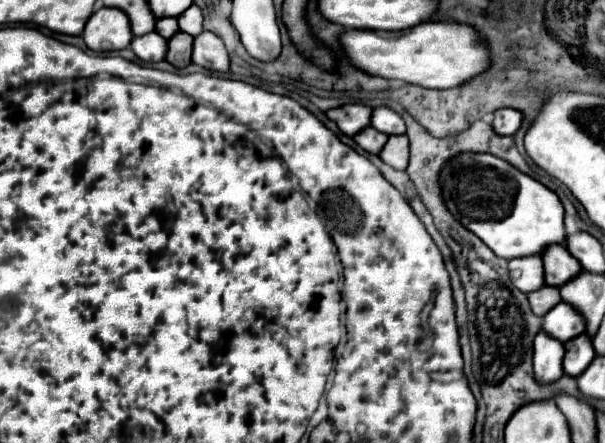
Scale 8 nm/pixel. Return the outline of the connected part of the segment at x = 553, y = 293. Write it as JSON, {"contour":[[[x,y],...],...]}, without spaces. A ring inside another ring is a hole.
{"contour":[[[544,286],[542,290],[534,290],[528,294],[528,300],[530,300],[530,306],[532,306],[532,312],[536,316],[544,316],[548,310],[552,310],[562,298],[560,298],[560,288],[550,288],[550,286]]]}

